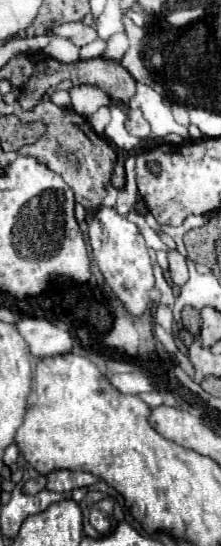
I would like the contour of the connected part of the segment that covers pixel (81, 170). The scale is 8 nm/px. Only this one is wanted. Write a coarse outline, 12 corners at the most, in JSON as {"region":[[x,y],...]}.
{"region":[[51,101],[45,135],[27,145],[73,189],[87,211],[101,207],[115,149],[85,117]]}

